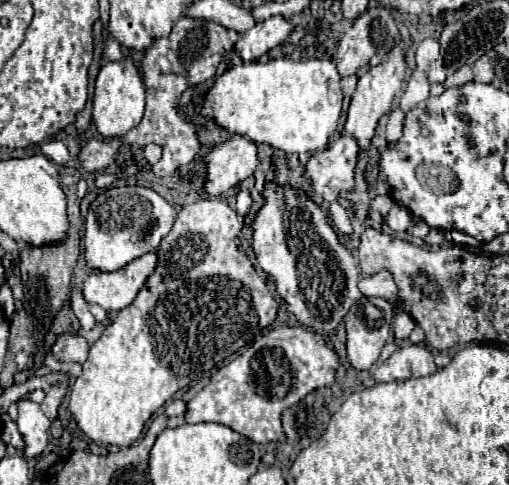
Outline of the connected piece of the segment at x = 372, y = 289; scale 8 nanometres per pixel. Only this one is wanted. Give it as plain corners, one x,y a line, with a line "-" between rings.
381,270
375,276
361,276
359,280
359,290
367,298
385,298
389,302
397,302
397,286
393,282
393,276
387,270

